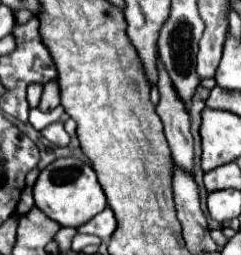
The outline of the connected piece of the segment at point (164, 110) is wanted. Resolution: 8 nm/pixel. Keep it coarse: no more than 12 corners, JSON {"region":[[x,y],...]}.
{"region":[[160,64],[156,114],[176,166],[194,174],[190,116]]}

